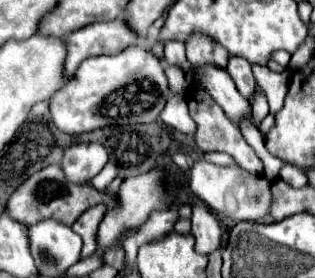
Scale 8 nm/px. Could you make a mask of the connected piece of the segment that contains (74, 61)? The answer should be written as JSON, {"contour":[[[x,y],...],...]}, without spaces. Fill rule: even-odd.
{"contour":[[[118,18],[112,22],[96,22],[84,26],[68,36],[64,36],[66,44],[66,62],[64,62],[64,80],[72,78],[72,70],[80,66],[86,58],[100,54],[116,54],[126,46],[138,44],[136,36],[128,30],[128,26]]]}

